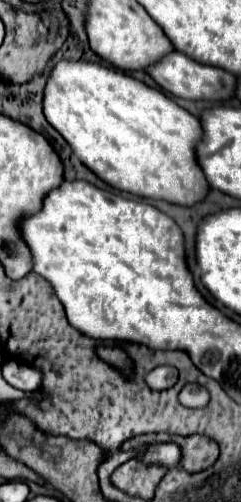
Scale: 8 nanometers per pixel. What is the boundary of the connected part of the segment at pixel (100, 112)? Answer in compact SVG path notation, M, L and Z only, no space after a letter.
M63 59L55 65L47 81L43 111L47 121L51 121L51 125L71 145L77 159L113 189L137 197L161 199L183 207L193 207L195 203L203 201L211 189L195 155L195 145L197 141L201 141L203 135L201 121L183 107L179 107L165 93L147 87L145 83L125 75L123 71L97 63Z

